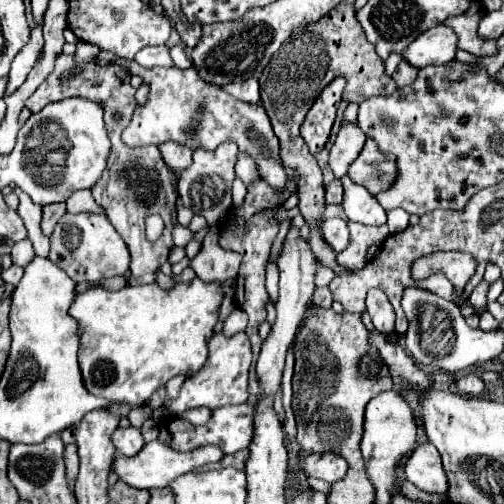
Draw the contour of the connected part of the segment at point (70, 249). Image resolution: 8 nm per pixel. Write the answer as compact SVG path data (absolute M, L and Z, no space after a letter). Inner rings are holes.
M63 214L51 234L49 260L71 276L75 282L99 282L113 276L123 276L129 270L129 250L107 216L97 214Z

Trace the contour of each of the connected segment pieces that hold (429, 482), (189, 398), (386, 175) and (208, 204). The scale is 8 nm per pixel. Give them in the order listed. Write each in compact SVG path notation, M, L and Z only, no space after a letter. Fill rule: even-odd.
M431 442L417 446L409 454L403 468L405 468L407 480L417 488L425 492L435 492L441 496L447 492L447 476L441 466L441 456Z
M215 330L209 344L209 358L207 364L195 372L195 376L189 376L183 386L179 388L179 396L175 400L165 398L163 406L169 408L171 414L183 414L191 408L207 406L211 410L227 406L227 404L243 404L249 398L247 392L247 372L251 366L251 344L247 340L245 332L239 332L231 338L227 338L221 330Z
M367 136L361 154L349 166L349 178L355 184L365 186L375 196L379 192L385 192L385 188L389 188L395 182L395 176L395 156L379 152L375 140Z
M223 142L213 152L195 150L193 164L179 178L179 196L183 206L191 208L193 214L201 214L207 218L209 226L215 228L231 210L231 182L235 180L235 162L237 162L237 146L233 142Z

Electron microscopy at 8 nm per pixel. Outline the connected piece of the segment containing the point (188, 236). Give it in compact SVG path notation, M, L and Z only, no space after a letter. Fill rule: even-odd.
M175 222L175 228L173 228L173 242L175 242L175 246L185 246L187 242L193 240L193 236L195 234L189 228L185 228L179 222Z

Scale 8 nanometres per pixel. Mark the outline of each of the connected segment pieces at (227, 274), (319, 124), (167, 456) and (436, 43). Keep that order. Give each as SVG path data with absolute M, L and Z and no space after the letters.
M209 230L203 240L201 252L189 262L195 274L205 282L225 282L237 278L241 256L231 250L223 250L217 244L217 230Z
M341 76L335 78L331 84L327 84L305 116L305 122L301 126L301 136L307 142L311 154L317 154L329 138L331 124L335 122L335 112L341 102L341 92L345 84L347 80L343 80Z
M153 440L149 444L145 444L145 448L135 454L133 458L125 458L125 456L117 456L113 460L113 472L117 474L117 478L131 486L131 488L141 488L141 490L151 490L151 488L167 488L177 476L191 472L203 464L211 464L211 462L219 462L223 458L221 448L215 446L203 446L203 448L195 448L191 452L175 452L173 448L169 448L167 444Z
M437 24L435 28L423 32L423 36L417 36L417 40L413 40L405 48L403 60L415 68L425 68L431 64L445 64L453 60L455 50L457 50L455 32L443 24Z

